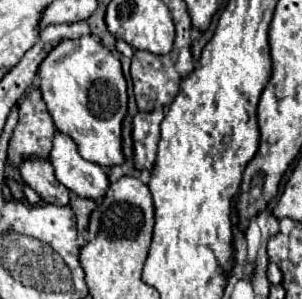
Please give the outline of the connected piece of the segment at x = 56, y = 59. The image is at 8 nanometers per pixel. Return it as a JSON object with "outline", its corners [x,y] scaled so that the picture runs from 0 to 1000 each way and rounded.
{"outline":[[[278,117],[272,130],[212,130],[192,144],[139,204],[126,258],[126,291],[139,298],[185,431],[238,458],[258,512],[285,538],[338,559],[404,552],[404,405],[424,365],[424,291],[397,204],[311,117]]]}

